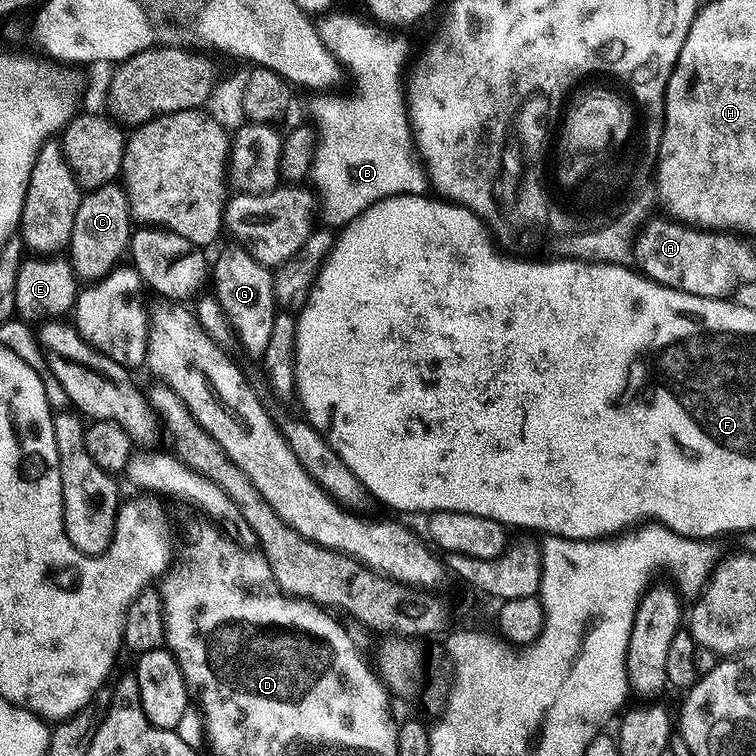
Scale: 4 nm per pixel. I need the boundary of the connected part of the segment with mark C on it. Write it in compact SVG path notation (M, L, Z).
M116 182L97 185L87 191L78 206L68 245L68 260L72 271L84 282L95 282L112 272L121 261L120 256L131 243L132 219L128 196Z

